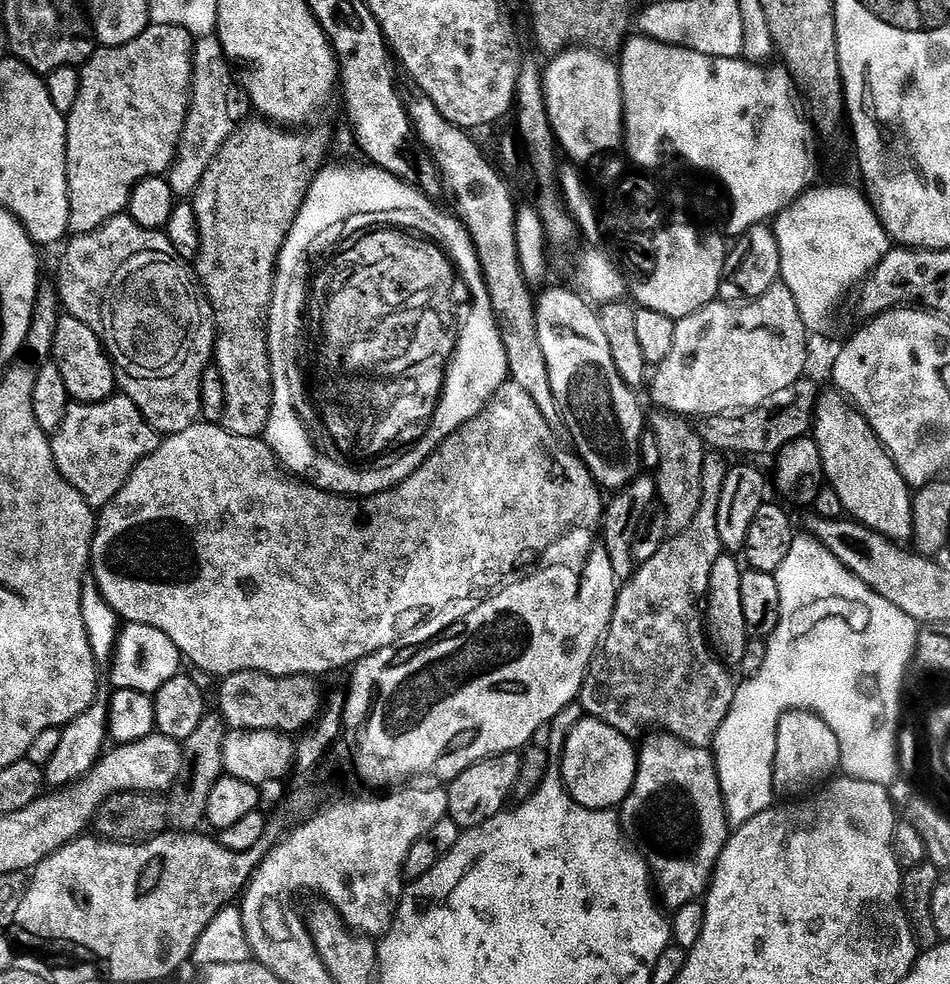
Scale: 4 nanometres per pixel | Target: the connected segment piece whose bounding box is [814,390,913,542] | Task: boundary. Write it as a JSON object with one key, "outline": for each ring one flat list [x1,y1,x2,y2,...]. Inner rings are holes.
{"outline":[[831,390,816,401,814,415,814,441,822,457,822,466,827,483,832,484,840,504,849,512,855,523,863,526,868,532,876,532,885,540,908,542,912,538,912,498,913,493,896,468,884,443,874,434,874,430,864,421,864,416,839,391]]}

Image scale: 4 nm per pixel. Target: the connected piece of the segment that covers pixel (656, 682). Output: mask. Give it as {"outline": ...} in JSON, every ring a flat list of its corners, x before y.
{"outline":[[716,454,709,455,702,466,702,498,698,506,698,514,694,514,694,522,690,522,690,526,686,526,686,530,675,533,668,538,656,554,648,561,641,563,635,569,631,580,627,581,616,593,616,605,614,606,614,614,610,618,610,626,608,633,604,635,604,642,600,646,600,651,592,660,592,665,588,667,588,676,584,680,584,685,578,697,578,703,585,713,593,720,605,720,610,726,614,726,622,735,629,738,636,738,636,735,643,730,647,724,661,724,665,733,671,734,678,740,684,741,686,744,695,744,697,746,708,746,713,743,716,732,722,726,722,722,726,718,730,706,736,697,737,681,732,681,732,676,727,672,729,669,722,666,719,659,714,658,714,653,708,643,706,635,706,620,702,615,702,609,706,604,708,587,710,586,710,570,714,570,714,562,718,562,718,558,722,554,722,547,719,540,719,502,722,499,723,482,726,481,729,465,723,464,719,460,721,457]]}

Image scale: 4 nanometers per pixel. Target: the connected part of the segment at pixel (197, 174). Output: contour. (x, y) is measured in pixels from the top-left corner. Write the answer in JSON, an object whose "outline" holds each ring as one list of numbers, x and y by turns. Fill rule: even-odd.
{"outline":[[202,36,195,41,192,49,192,91,188,101,188,117,184,123,184,138,180,142,176,159,166,173,173,197,188,198,195,193,218,150,245,119,244,108,236,101,232,71,234,72,233,65,222,50,217,36]]}

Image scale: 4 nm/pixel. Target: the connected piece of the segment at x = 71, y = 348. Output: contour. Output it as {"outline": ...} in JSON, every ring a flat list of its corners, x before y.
{"outline":[[71,318,61,319,56,326,54,342,52,343,51,359,62,376,69,397,77,404,101,404,110,399,118,388,118,373,104,345,82,322]]}

